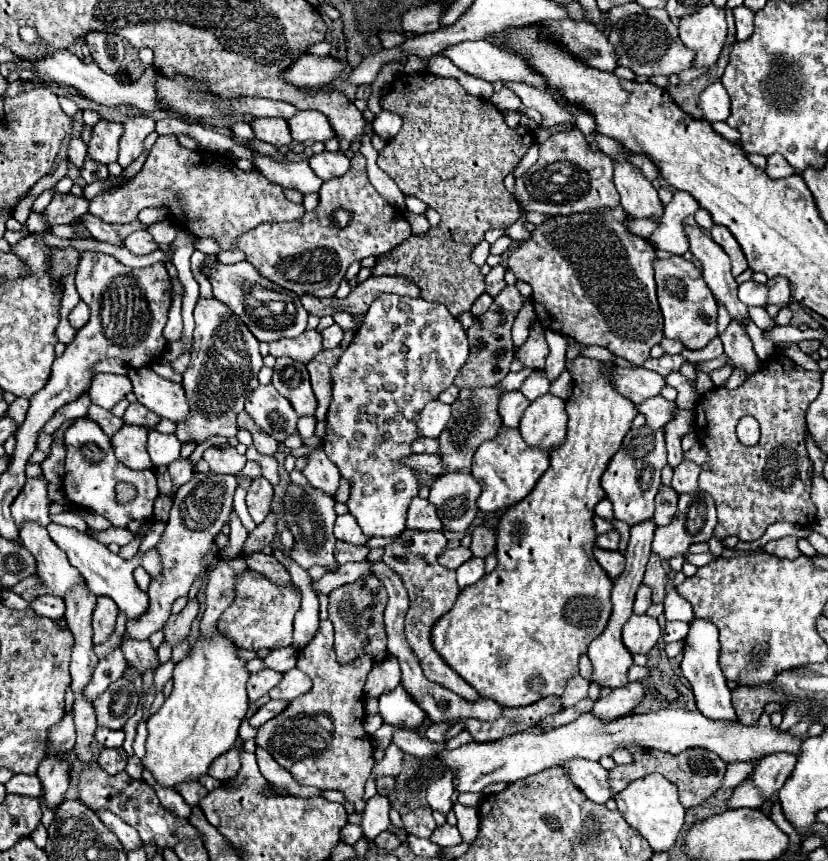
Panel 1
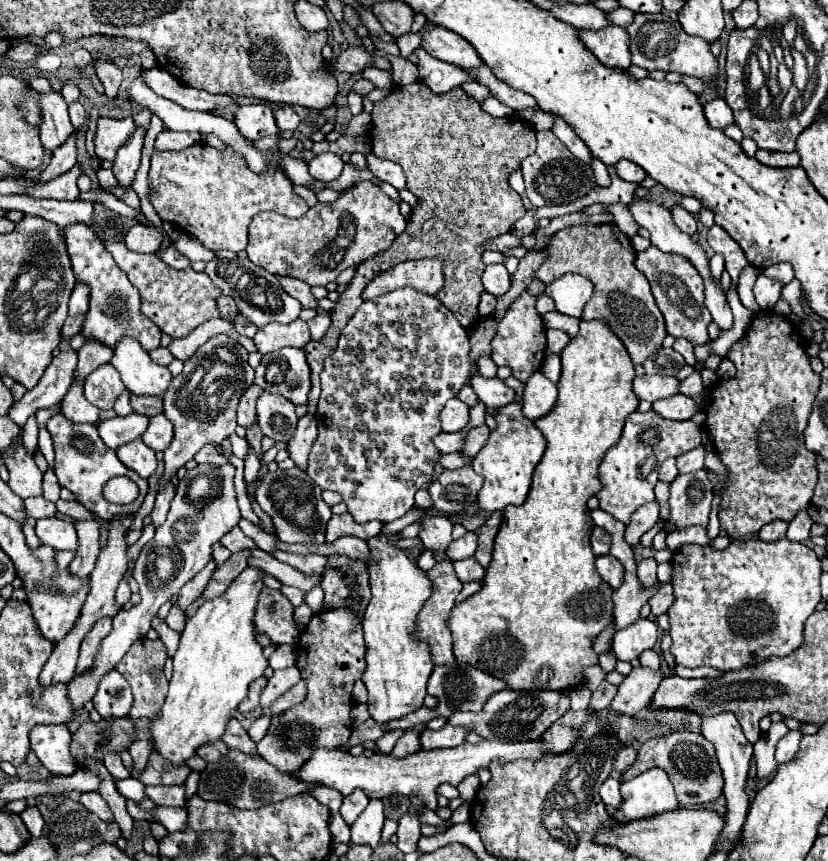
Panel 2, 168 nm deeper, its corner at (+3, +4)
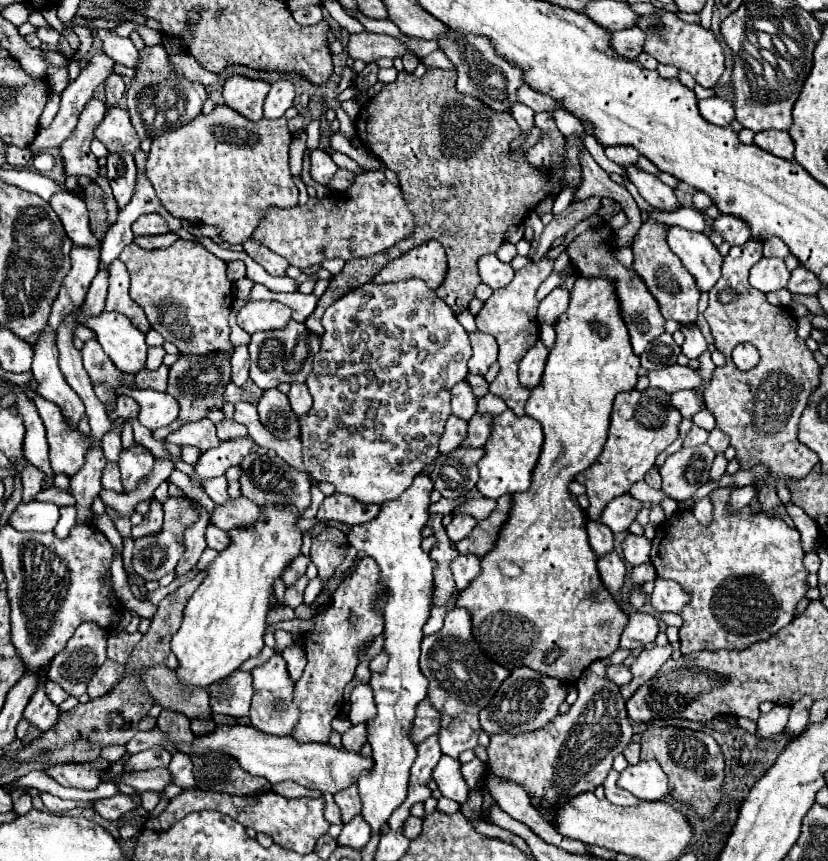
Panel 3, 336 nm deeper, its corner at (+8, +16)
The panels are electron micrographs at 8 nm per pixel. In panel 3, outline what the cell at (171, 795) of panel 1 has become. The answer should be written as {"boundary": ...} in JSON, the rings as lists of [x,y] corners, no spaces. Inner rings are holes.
{"boundary":[[[174,754],[168,770],[170,770],[170,776],[172,776],[172,784],[176,784],[180,788],[196,786],[194,784],[194,774],[192,774],[192,762],[186,754]]]}

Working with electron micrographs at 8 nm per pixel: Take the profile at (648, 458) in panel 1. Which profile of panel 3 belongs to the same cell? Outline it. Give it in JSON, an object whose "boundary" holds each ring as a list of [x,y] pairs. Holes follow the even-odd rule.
{"boundary":[[[646,388],[644,392],[632,390],[616,396],[604,450],[586,472],[576,476],[576,480],[586,486],[586,494],[590,498],[588,518],[598,520],[610,500],[630,492],[636,482],[644,480],[644,474],[654,466],[658,454],[662,454],[680,436],[678,426],[682,416],[668,404],[668,400],[670,394],[660,392],[658,388]]]}

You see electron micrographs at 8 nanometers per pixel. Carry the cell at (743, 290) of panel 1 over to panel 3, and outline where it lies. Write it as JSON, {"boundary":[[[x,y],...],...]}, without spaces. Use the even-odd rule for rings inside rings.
{"boundary":[[[762,258],[750,270],[750,286],[764,294],[784,288],[788,278],[790,278],[790,272],[782,260]]]}

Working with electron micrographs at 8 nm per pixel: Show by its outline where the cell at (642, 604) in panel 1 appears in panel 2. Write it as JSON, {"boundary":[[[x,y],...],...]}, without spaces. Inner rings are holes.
{"boundary":[[[643,558],[643,560],[637,564],[637,576],[639,576],[639,580],[641,580],[643,586],[649,588],[649,586],[653,586],[653,584],[657,582],[655,570],[657,570],[655,558]]]}

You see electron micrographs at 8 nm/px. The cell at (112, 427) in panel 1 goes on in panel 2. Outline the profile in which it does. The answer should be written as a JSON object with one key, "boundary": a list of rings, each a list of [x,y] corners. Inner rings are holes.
{"boundary":[[[129,414],[129,416],[117,416],[111,420],[105,420],[97,424],[97,430],[105,446],[117,450],[121,444],[127,444],[129,440],[139,438],[145,432],[147,424],[149,424],[147,416]]]}

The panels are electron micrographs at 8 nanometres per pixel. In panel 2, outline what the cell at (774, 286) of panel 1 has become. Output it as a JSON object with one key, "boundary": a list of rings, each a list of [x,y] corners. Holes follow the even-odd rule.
{"boundary":[[[789,262],[773,264],[773,266],[765,268],[763,274],[769,276],[769,278],[777,278],[777,280],[781,280],[781,284],[789,284],[789,282],[795,278],[795,276],[793,276],[793,266],[791,266]]]}

